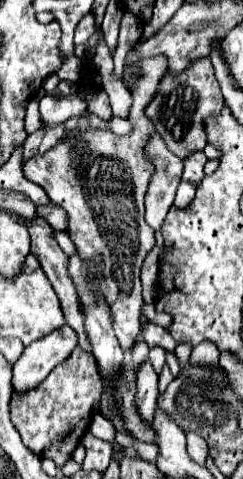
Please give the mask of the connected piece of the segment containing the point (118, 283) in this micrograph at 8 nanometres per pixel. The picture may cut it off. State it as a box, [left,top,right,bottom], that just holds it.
[23,57,163,351]

